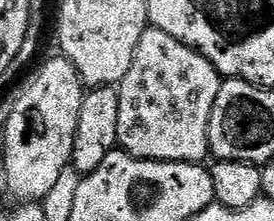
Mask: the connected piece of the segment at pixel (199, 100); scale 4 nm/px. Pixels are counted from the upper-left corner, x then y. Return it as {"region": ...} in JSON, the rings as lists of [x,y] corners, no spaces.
{"region":[[[150,26],[136,46],[132,66],[117,85],[121,151],[141,160],[202,164],[210,150],[210,119],[224,80],[194,48]]]}

